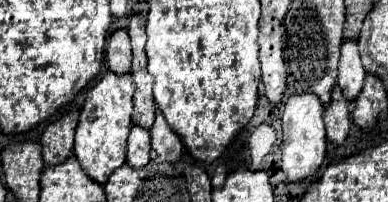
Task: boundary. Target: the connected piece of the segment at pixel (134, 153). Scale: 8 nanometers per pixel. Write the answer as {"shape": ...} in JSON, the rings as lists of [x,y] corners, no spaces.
{"shape":[[[133,124],[127,140],[127,160],[133,168],[141,168],[149,162],[149,132],[145,132],[141,126]]]}

